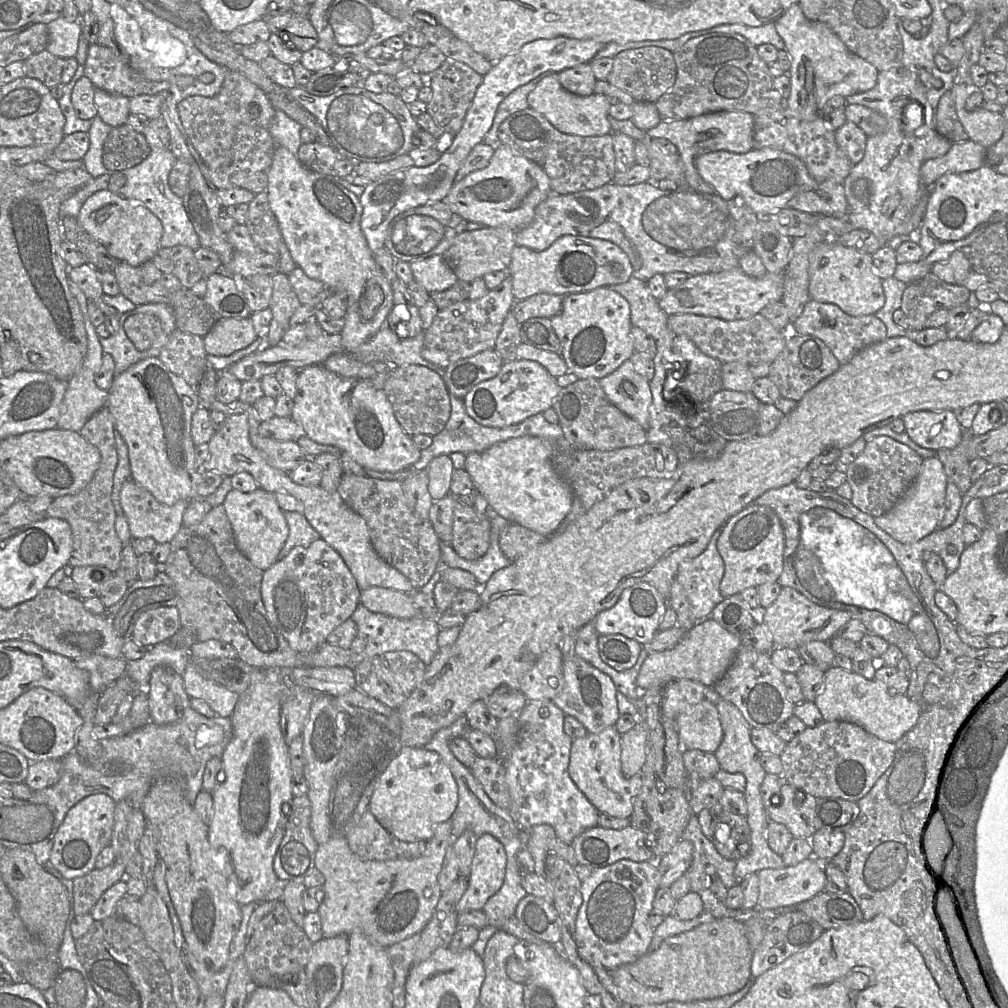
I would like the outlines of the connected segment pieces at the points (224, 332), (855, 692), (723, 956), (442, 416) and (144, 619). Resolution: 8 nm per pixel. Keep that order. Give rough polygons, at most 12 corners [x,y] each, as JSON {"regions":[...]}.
{"regions":[[[220,317],[203,337],[208,354],[229,356],[262,333],[250,318]],[[833,666],[814,700],[895,743],[920,706],[876,680]],[[745,922],[673,935],[610,970],[624,1005],[710,1000],[755,979]],[[396,366],[383,391],[410,436],[435,436],[451,415],[444,378]],[[175,606],[144,611],[132,640],[146,648],[181,627]]]}

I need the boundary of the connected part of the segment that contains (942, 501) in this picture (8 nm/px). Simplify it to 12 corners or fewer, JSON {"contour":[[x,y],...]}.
{"contour":[[924,459],[911,486],[875,524],[900,543],[939,528],[942,462]]}

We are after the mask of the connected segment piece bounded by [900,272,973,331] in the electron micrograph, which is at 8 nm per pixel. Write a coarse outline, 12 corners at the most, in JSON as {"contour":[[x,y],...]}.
{"contour":[[932,272],[907,284],[900,309],[922,330],[939,309],[973,301]]}

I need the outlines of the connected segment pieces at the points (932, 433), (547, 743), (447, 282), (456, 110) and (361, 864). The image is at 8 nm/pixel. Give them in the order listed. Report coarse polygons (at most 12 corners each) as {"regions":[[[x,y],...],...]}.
{"regions":[[[953,411],[904,415],[905,433],[938,451],[964,434]],[[552,700],[529,701],[504,760],[510,814],[571,845],[599,825]],[[442,255],[409,265],[414,281],[429,293],[458,280]],[[447,58],[422,75],[427,104],[450,135],[464,122],[483,76]],[[451,823],[414,859],[318,846],[323,937],[420,934],[442,894]]]}

